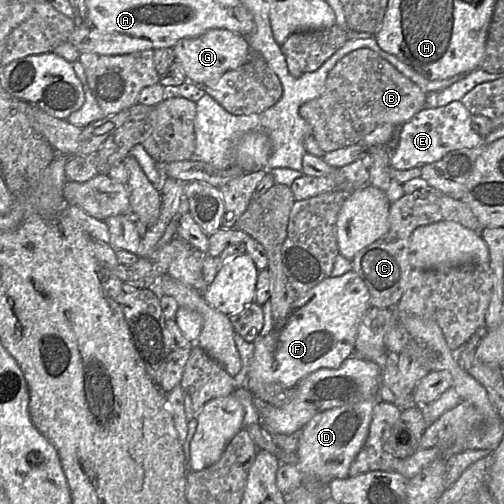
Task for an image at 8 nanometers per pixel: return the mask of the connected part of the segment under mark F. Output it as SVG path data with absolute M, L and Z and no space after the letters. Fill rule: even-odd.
M353 269L341 276L323 279L304 296L297 298L286 317L279 323L275 323L270 332L255 340L248 376L283 387L296 387L301 379L320 368L340 367L345 359L355 353L358 326L370 308L369 298L367 286Z

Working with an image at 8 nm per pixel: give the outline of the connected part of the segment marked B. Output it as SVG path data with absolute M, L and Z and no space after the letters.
M361 48L348 53L336 63L328 74L323 94L301 105L299 115L310 125L311 135L327 153L358 144L366 135L384 124L402 126L425 109L426 97L426 92L387 60L370 49Z

